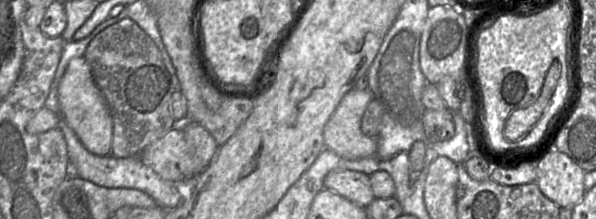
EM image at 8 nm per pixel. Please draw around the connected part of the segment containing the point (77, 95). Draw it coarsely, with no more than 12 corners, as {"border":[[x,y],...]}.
{"border":[[84,56],[58,85],[60,118],[109,155],[111,112]]}

